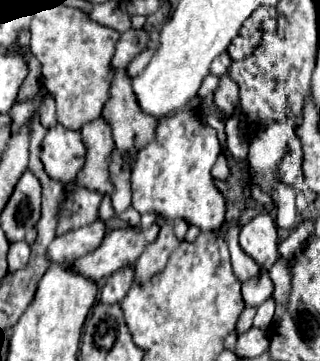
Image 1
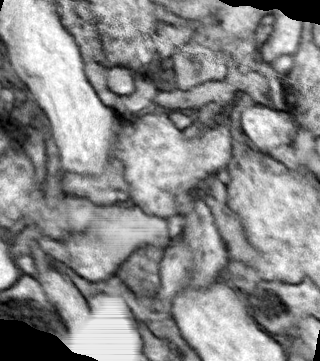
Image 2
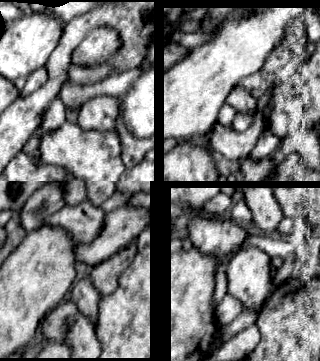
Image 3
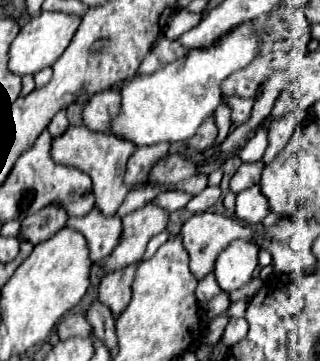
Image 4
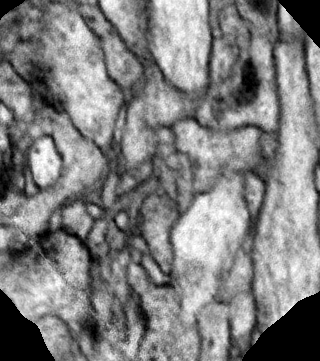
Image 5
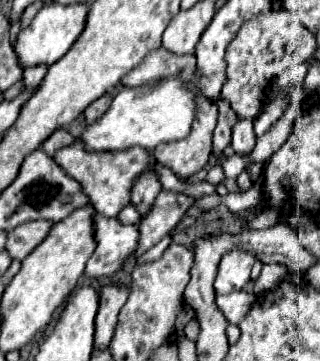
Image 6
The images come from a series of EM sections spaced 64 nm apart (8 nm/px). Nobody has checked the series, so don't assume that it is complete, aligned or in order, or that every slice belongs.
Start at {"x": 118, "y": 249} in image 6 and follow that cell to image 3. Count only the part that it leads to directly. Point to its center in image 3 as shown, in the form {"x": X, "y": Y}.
{"x": 84, "y": 223}

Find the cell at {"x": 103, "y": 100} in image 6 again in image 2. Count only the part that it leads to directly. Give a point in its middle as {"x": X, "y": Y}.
{"x": 81, "y": 211}

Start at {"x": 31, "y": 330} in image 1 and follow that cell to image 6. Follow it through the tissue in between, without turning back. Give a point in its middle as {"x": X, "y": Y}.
{"x": 53, "y": 271}

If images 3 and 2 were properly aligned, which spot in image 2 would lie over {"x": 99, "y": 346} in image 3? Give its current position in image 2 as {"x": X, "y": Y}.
{"x": 310, "y": 283}

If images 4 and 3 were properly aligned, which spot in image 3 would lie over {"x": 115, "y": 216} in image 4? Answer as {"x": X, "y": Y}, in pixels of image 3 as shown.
{"x": 105, "y": 209}

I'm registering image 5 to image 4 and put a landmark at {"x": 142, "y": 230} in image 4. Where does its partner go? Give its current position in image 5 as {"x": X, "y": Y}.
{"x": 141, "y": 133}

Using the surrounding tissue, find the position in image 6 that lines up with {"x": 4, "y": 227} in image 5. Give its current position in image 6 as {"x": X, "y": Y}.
{"x": 308, "y": 248}

